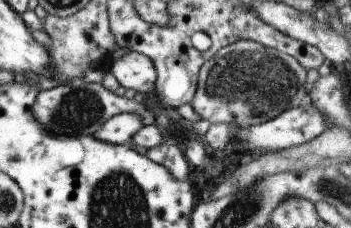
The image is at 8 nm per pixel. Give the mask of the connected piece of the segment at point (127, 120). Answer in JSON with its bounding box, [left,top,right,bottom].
[92,114,142,144]

